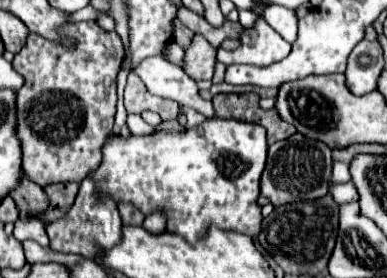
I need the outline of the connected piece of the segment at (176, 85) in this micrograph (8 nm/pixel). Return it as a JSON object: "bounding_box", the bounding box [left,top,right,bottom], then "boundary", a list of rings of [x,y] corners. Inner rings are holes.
{"bounding_box":[134,55,214,117],"boundary":[[[152,55],[150,59],[138,63],[138,67],[134,67],[134,73],[144,81],[150,93],[174,99],[180,105],[190,105],[206,117],[214,117],[212,101],[206,101],[198,95],[194,79],[190,79],[180,67],[172,65],[160,55]]]}

